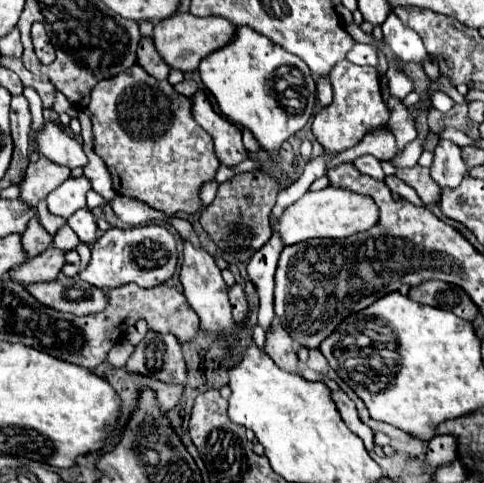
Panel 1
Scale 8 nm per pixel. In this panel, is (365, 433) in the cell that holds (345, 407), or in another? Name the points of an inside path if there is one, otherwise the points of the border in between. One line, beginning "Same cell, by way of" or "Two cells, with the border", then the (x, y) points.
Same cell, by way of (354, 421)

